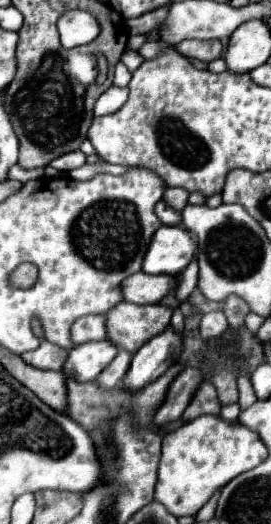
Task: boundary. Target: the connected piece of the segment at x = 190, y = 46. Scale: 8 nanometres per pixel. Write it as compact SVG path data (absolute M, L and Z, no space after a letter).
M183 40L177 50L185 56L193 56L203 62L211 62L221 56L223 46L219 40Z

